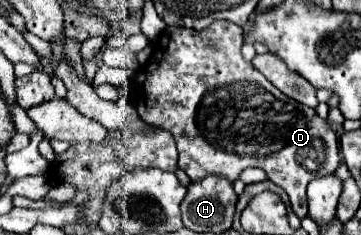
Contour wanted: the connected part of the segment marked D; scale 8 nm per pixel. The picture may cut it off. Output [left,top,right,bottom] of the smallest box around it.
[137,21,341,219]

